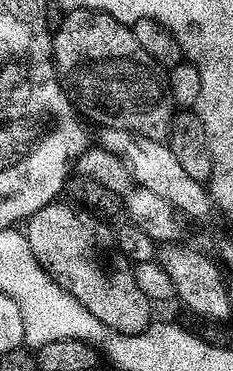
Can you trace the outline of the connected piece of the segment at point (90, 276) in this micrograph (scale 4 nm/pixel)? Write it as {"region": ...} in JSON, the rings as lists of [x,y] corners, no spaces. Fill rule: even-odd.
{"region":[[[61,203],[43,206],[43,210],[28,217],[31,254],[35,254],[39,266],[51,274],[53,281],[63,286],[63,290],[70,292],[80,304],[87,306],[99,322],[128,336],[144,332],[151,323],[151,301],[136,285],[131,261],[111,246],[115,240],[114,229],[109,229],[100,215],[76,203]]]}

